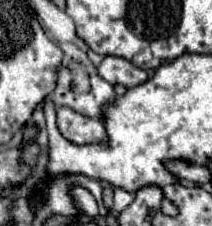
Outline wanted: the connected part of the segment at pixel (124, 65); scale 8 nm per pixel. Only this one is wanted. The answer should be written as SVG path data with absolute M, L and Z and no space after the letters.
M105 57L99 65L99 75L109 81L111 85L119 83L119 85L125 85L127 89L131 87L137 87L141 83L147 81L147 73L139 67L135 67L129 59L125 57Z

